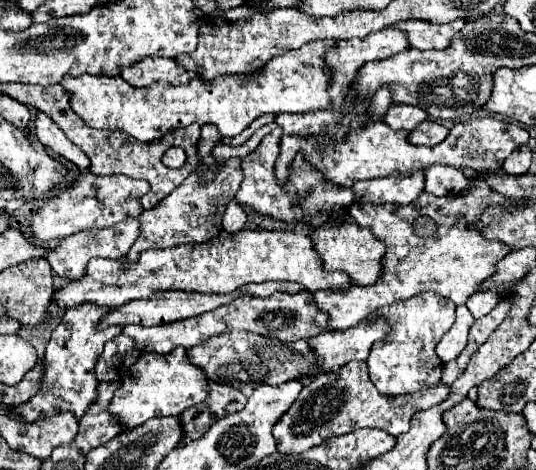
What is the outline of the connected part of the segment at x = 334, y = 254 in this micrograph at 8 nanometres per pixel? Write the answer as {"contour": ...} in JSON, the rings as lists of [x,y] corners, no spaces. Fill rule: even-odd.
{"contour":[[[348,213],[316,227],[310,239],[314,251],[322,259],[324,271],[344,271],[350,277],[352,285],[368,285],[380,277],[380,259],[384,255],[384,243],[380,243],[370,229],[358,227],[358,223]]]}

